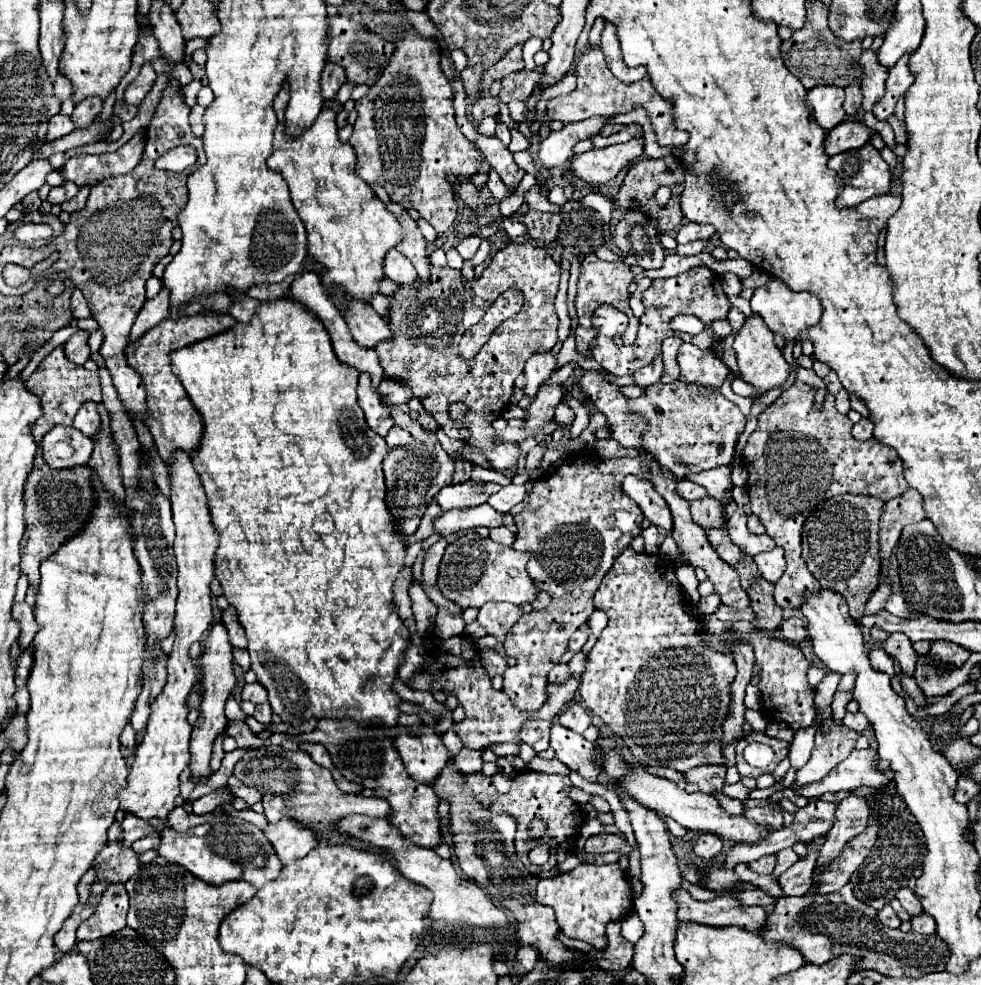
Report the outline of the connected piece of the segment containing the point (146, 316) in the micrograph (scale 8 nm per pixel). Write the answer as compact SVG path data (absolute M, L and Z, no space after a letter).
M159 293L155 299L145 301L145 305L141 307L141 311L133 323L131 341L139 339L145 331L159 325L163 319L167 319L167 293Z

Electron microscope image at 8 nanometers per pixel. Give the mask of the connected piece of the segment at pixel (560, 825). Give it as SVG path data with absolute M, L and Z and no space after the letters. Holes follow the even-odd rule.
M521 771L511 779L511 789L509 793L499 793L489 777L485 777L483 773L471 773L471 775L463 775L465 785L473 791L473 797L491 813L507 813L513 815L517 819L517 835L515 835L515 853L519 857L519 861L527 867L529 873L539 873L539 871L549 871L557 865L557 851L567 843L567 841L575 841L581 833L581 825L587 821L585 813L581 811L581 805L577 801L573 801L567 793L567 787L571 787L571 781L567 775L557 775L557 773L541 773L541 771ZM541 819L547 829L545 835L539 839L531 839L529 837L529 825L531 821ZM537 843L547 843L551 847L551 855L549 861L541 867L531 865L527 859L527 853L537 845Z

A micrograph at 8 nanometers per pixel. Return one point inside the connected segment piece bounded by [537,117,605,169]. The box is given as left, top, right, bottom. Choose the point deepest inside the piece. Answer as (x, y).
(558, 147)

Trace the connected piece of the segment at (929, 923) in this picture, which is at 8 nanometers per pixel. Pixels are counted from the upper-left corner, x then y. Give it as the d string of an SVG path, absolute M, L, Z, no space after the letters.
M927 913L923 917L911 917L911 933L931 935L935 933L935 921Z

